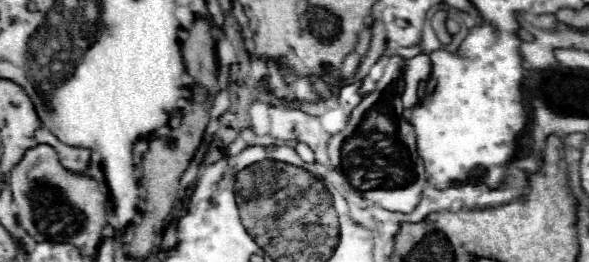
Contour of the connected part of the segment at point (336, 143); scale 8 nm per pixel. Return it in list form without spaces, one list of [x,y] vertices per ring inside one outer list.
[[[392,55],[386,69],[384,69],[384,75],[380,77],[380,81],[376,83],[376,89],[366,95],[362,99],[362,103],[352,111],[346,127],[332,135],[330,141],[328,141],[328,155],[330,155],[330,163],[334,169],[338,169],[340,173],[346,175],[346,179],[350,181],[350,185],[368,201],[384,207],[384,209],[390,209],[390,211],[402,211],[402,213],[410,213],[422,199],[422,191],[424,191],[424,185],[428,181],[426,177],[426,169],[424,169],[424,163],[422,163],[422,157],[418,155],[418,149],[416,149],[416,133],[414,133],[414,127],[412,123],[404,117],[404,107],[402,107],[402,93],[404,93],[404,69],[406,65],[406,59],[400,57],[400,55]]]

